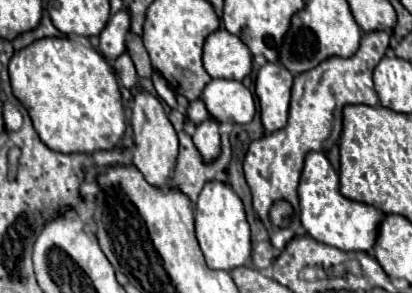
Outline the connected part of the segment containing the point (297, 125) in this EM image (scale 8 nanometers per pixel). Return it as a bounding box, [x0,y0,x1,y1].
[244,32,388,250]

